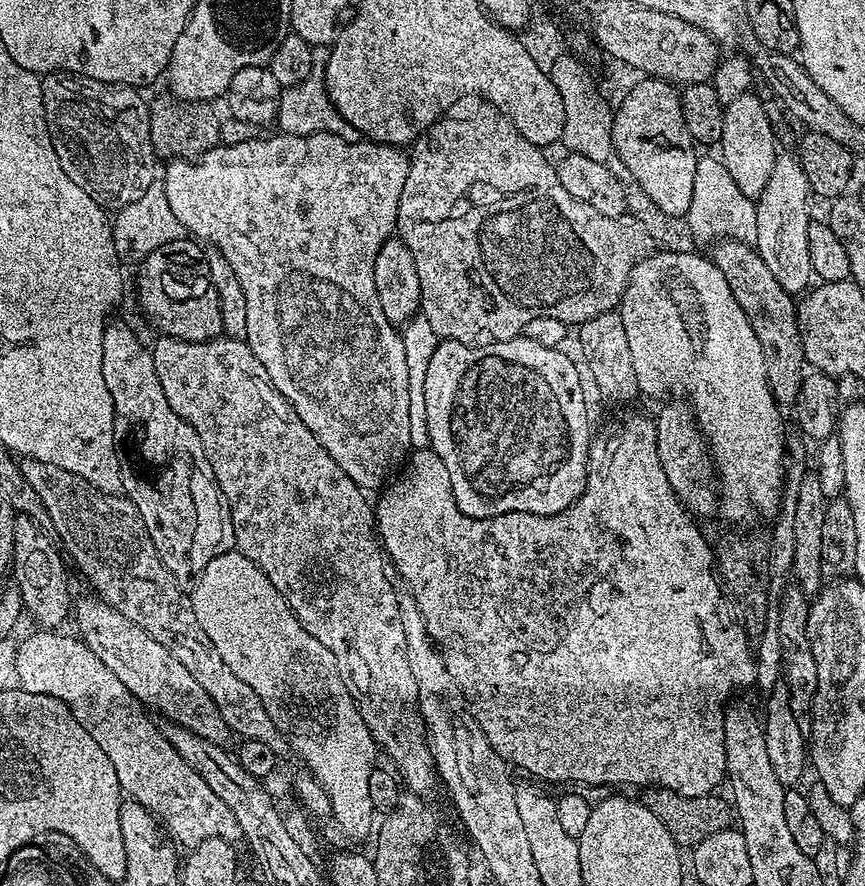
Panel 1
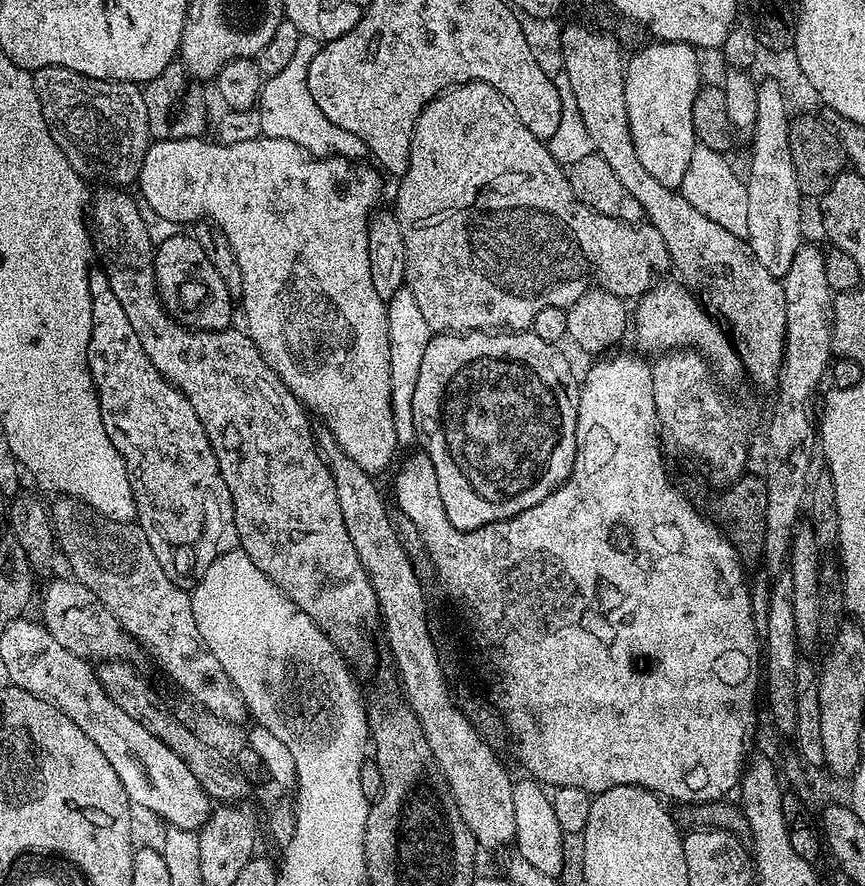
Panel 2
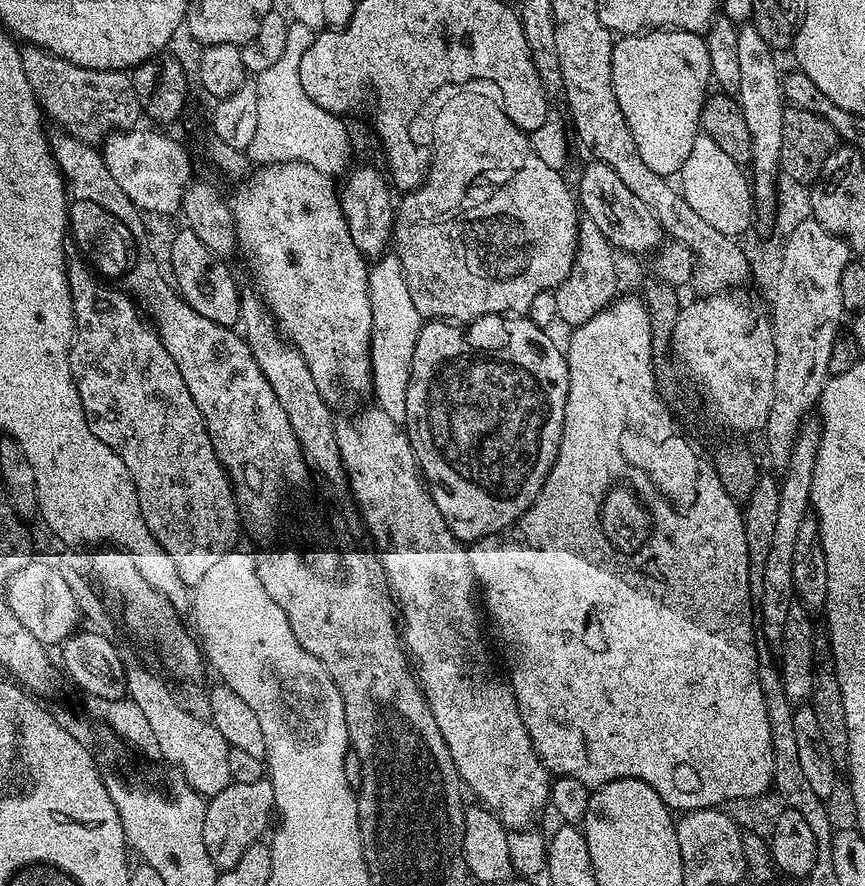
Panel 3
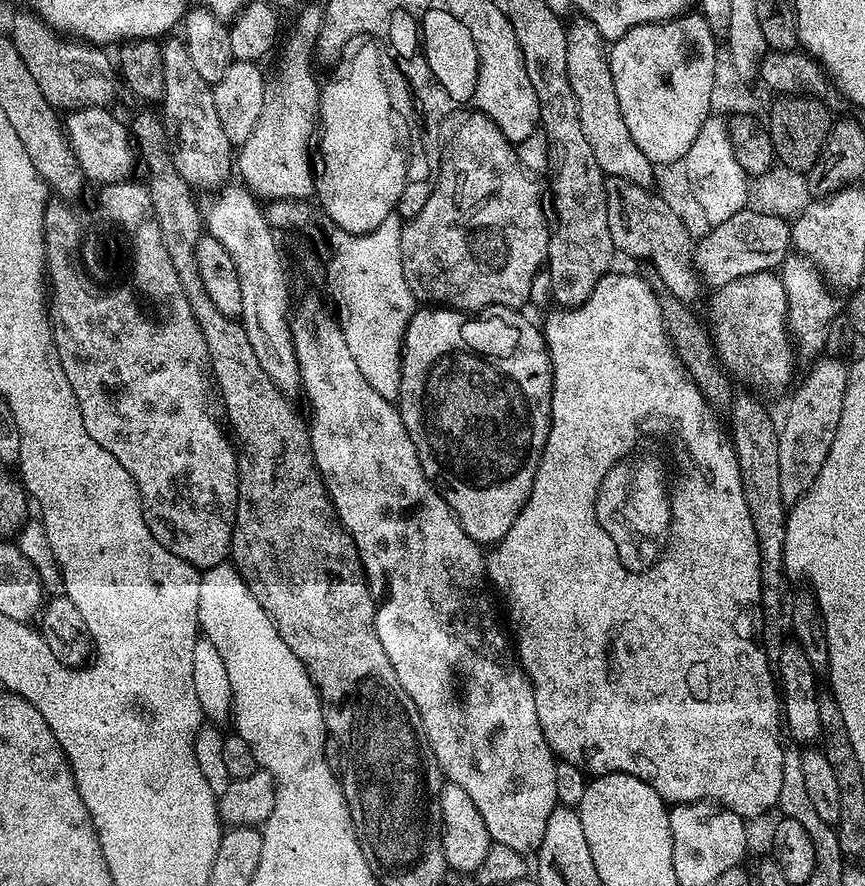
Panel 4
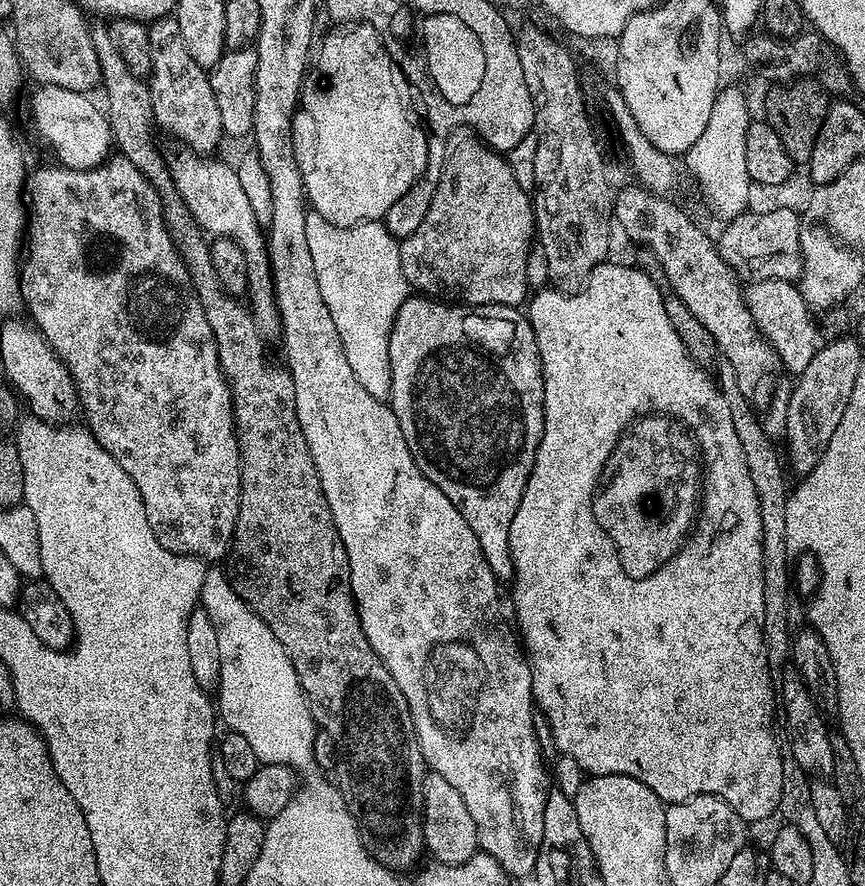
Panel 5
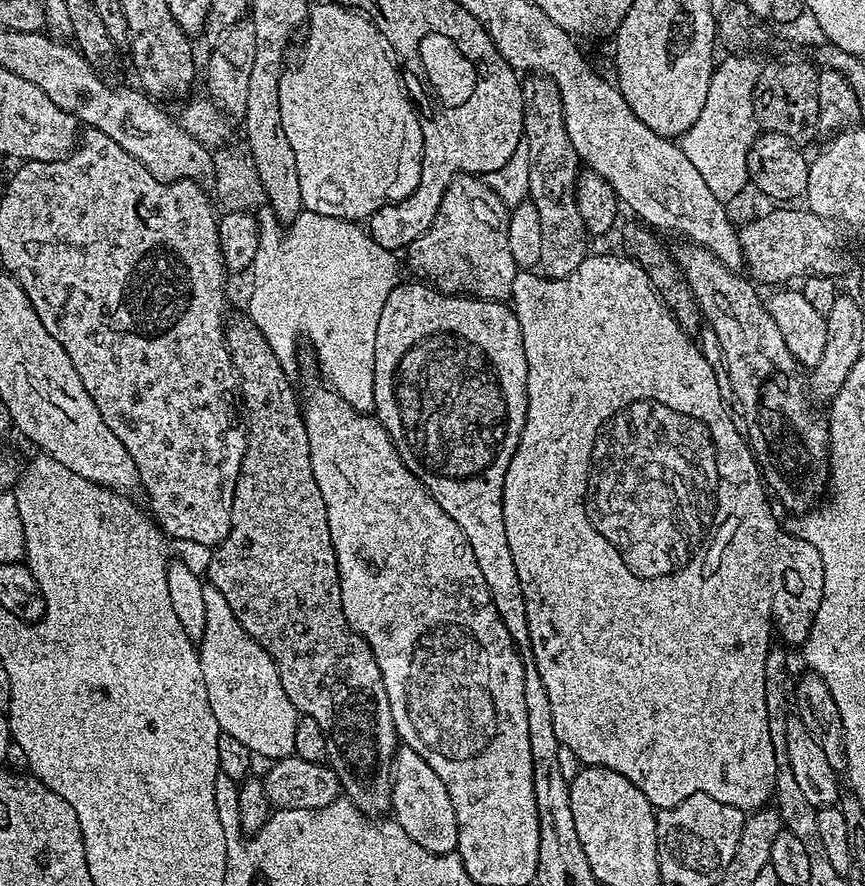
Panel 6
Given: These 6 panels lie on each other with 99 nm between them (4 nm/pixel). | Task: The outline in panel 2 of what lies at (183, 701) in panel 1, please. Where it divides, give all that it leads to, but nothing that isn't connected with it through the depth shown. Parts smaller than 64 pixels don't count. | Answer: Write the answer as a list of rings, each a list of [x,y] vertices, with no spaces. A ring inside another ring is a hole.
[[[75,578],[67,579],[50,581],[40,600],[39,619],[44,629],[54,634],[54,642],[58,642],[58,646],[66,646],[70,654],[85,657],[92,662],[130,657],[134,644],[118,618],[114,618],[109,608],[87,586]]]

